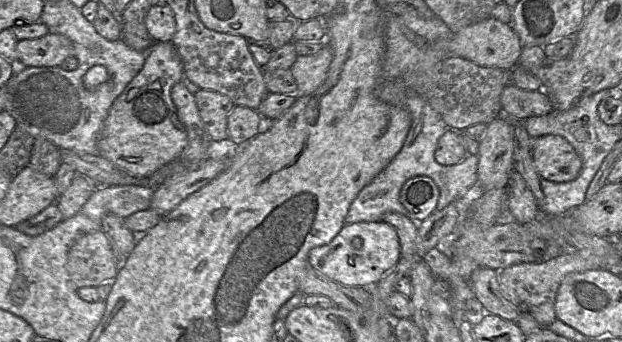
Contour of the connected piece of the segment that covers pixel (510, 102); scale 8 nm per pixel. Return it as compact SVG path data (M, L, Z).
M507 85L501 94L502 111L508 116L524 120L532 116L544 116L554 111L550 96L543 90L532 91Z

